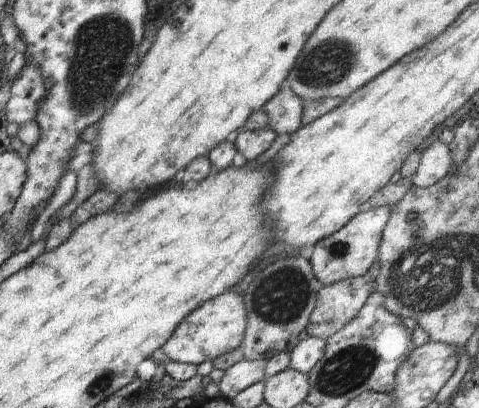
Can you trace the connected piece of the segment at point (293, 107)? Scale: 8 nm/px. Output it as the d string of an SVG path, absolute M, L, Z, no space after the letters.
M285 83L261 108L269 118L269 128L278 135L293 134L300 126L303 101Z

